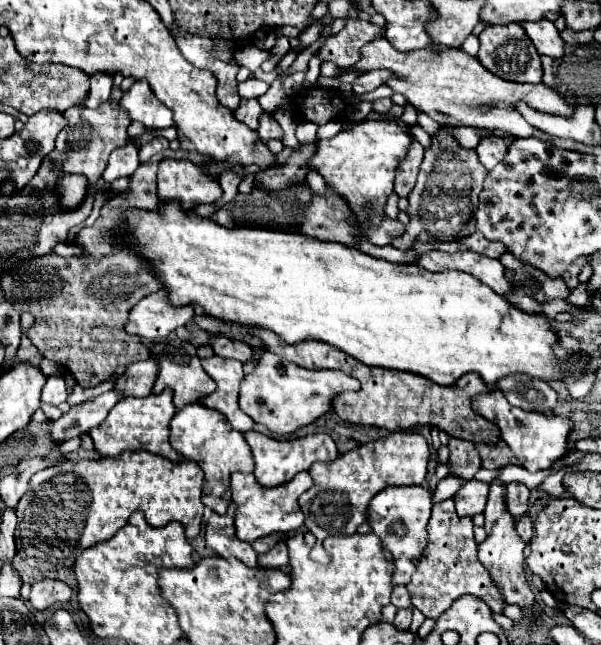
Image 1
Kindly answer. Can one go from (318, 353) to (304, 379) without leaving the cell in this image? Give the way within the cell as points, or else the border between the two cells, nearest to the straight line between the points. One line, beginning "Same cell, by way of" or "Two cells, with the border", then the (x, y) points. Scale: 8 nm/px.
Two cells, with the border (274, 353), (291, 359), (291, 361), (298, 363), (304, 368), (335, 370), (349, 374), (351, 377)

